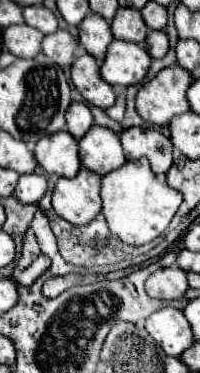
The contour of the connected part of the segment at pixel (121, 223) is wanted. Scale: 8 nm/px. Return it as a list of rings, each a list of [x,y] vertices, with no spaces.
[[[148,158],[126,162],[122,168],[106,174],[102,178],[102,214],[108,222],[108,228],[124,244],[142,246],[156,240],[174,218],[176,210],[182,204],[182,194],[170,188],[166,182],[150,170]]]

